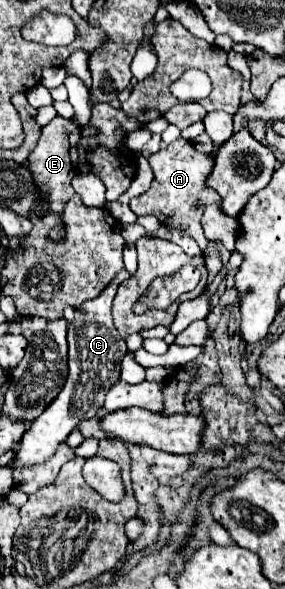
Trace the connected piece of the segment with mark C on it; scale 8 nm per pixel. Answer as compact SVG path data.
M122 268L98 298L86 300L82 302L82 306L76 308L76 318L72 324L68 324L68 346L70 346L68 380L60 390L60 394L48 404L44 414L38 416L32 422L30 430L22 436L20 446L16 450L18 464L36 464L36 462L48 460L50 454L56 452L56 448L68 438L68 434L76 428L80 420L94 418L98 414L98 410L102 408L106 390L110 390L110 386L120 380L120 362L126 356L128 348L112 324L110 308L112 308L112 300L118 284L122 284L128 278L130 278L130 272Z

